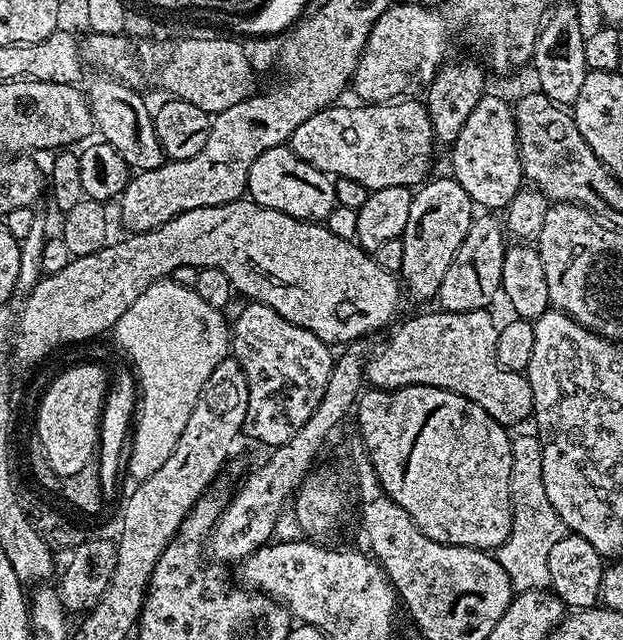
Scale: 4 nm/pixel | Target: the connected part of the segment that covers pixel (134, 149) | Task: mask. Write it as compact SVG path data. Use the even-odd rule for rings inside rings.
M99 75L99 78L97 78L91 86L86 86L85 92L87 94L87 102L91 104L91 114L95 119L95 128L97 130L98 136L102 138L102 140L108 141L113 147L117 147L117 151L121 155L121 159L125 159L125 163L130 165L132 170L142 171L145 169L152 169L153 167L161 167L163 165L165 158L163 156L163 148L161 147L161 143L157 139L155 119L152 110L150 108L147 110L147 105L145 102L143 102L143 97L141 94L139 94L140 90L138 88L132 87L130 85L124 85L122 81L117 81L110 75Z

